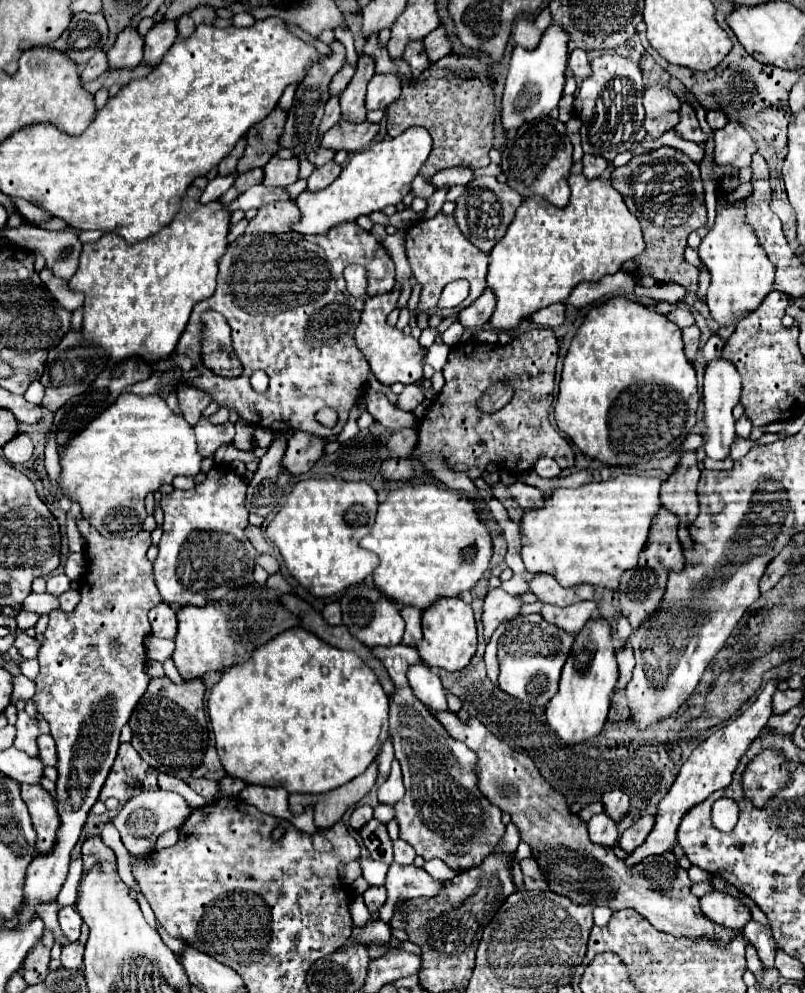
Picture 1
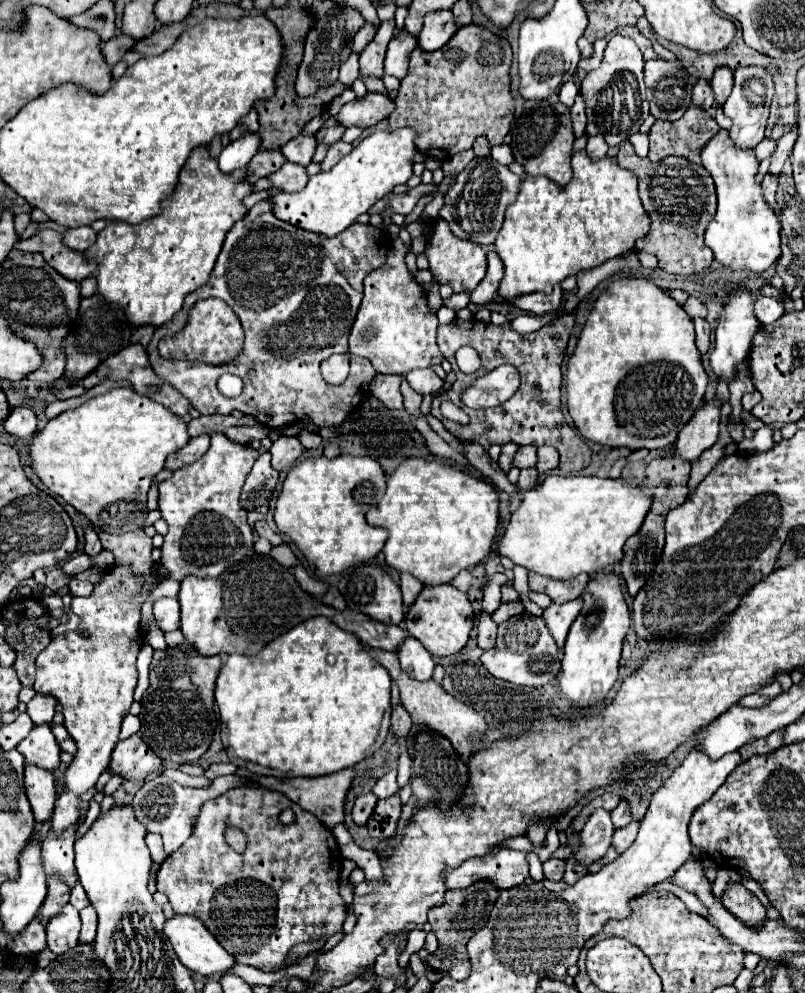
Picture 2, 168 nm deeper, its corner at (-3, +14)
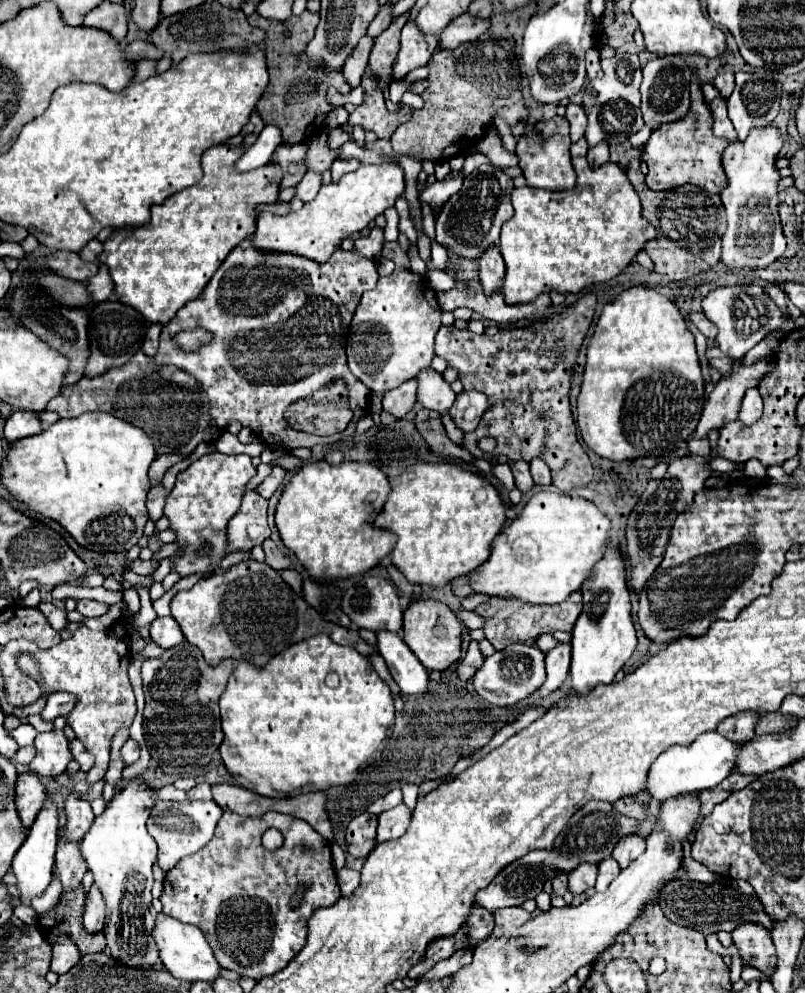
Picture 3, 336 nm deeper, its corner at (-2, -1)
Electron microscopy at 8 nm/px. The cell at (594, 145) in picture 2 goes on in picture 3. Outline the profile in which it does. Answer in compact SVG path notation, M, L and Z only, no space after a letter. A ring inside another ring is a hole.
M598 143L598 145L594 145L594 147L590 147L588 149L588 163L590 163L590 167L600 167L600 165L604 165L606 161L608 161L608 157L610 157L610 147L608 147L608 143Z

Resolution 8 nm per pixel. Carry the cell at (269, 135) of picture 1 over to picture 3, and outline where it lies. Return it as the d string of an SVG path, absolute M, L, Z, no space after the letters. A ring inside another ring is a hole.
M304 11L298 17L290 17L288 21L270 21L260 17L258 13L248 17L250 25L256 25L268 33L268 47L266 47L266 61L268 61L268 73L270 83L266 91L262 93L256 109L264 123L276 125L282 129L284 143L302 143L310 137L310 133L316 127L322 127L326 115L332 111L332 105L326 103L326 91L328 87L336 87L340 93L350 93L350 85L344 79L342 71L326 71L324 65L318 61L312 61L306 57L306 45L310 43L316 25L318 25L318 13ZM290 29L290 37L284 37L284 31Z

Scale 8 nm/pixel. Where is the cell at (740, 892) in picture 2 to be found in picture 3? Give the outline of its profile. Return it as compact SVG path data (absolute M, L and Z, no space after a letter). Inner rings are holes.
M744 923L732 931L734 945L746 965L762 971L766 977L776 969L776 949L770 939L770 931L756 927L754 923Z

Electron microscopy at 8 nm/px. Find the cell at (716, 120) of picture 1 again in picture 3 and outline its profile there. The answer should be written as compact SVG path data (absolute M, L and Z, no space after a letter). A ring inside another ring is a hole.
M720 73L714 79L714 87L722 93L722 97L728 97L734 91L734 73Z

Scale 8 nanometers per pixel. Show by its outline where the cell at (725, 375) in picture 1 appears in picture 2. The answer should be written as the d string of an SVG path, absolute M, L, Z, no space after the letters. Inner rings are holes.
M745 288L735 290L735 292L731 292L731 296L729 296L721 316L719 316L719 326L715 330L715 348L709 356L709 362L711 362L711 368L717 374L717 378L727 382L727 384L731 384L735 380L739 364L749 354L749 340L753 338L753 328L761 326L753 314L753 300L755 300L753 292L749 292Z

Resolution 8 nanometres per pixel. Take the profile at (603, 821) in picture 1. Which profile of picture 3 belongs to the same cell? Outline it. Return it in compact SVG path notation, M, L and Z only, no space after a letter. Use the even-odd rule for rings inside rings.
M584 865L584 867L578 867L576 871L572 871L572 875L568 875L568 879L570 879L568 889L570 889L574 895L586 893L590 887L594 887L596 871L598 871L596 865Z

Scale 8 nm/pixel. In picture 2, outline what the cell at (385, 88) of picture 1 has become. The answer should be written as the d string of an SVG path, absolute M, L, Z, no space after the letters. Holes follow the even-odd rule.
M405 30L397 32L387 48L385 74L403 80L405 72L407 72L407 64L409 64L409 54L413 52L415 46L417 46L415 36L409 36L409 32L405 32Z

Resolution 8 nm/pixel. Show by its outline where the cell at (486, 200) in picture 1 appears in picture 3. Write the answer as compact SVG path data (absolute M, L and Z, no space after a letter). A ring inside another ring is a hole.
M480 165L476 171L466 175L464 187L452 195L436 219L436 241L466 259L478 259L488 247L498 245L500 227L514 215L510 203L512 177L508 177L500 167Z

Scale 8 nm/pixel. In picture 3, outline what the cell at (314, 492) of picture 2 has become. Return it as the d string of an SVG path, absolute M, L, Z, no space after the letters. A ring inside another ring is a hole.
M306 463L284 487L276 507L276 527L282 543L300 559L312 579L354 577L376 567L396 545L392 531L374 527L374 519L382 511L388 495L388 477L372 463Z

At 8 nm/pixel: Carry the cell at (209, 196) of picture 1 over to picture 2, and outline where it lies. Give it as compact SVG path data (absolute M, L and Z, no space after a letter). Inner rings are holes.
M257 134L241 136L233 144L225 146L223 152L219 154L219 158L217 158L219 170L225 172L225 174L229 174L233 170L245 168L255 154L257 154Z

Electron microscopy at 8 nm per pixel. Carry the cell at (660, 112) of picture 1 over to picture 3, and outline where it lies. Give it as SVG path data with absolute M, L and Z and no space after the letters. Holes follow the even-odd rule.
M668 55L648 61L642 69L642 85L640 85L640 109L644 115L644 123L650 129L656 129L664 123L672 123L690 109L690 67L682 55Z

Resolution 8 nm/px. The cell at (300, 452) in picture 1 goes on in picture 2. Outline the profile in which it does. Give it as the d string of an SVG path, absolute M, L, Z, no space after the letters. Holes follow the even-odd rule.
M279 436L279 440L273 442L271 446L271 456L273 456L273 468L279 472L285 468L291 468L305 452L297 436Z

